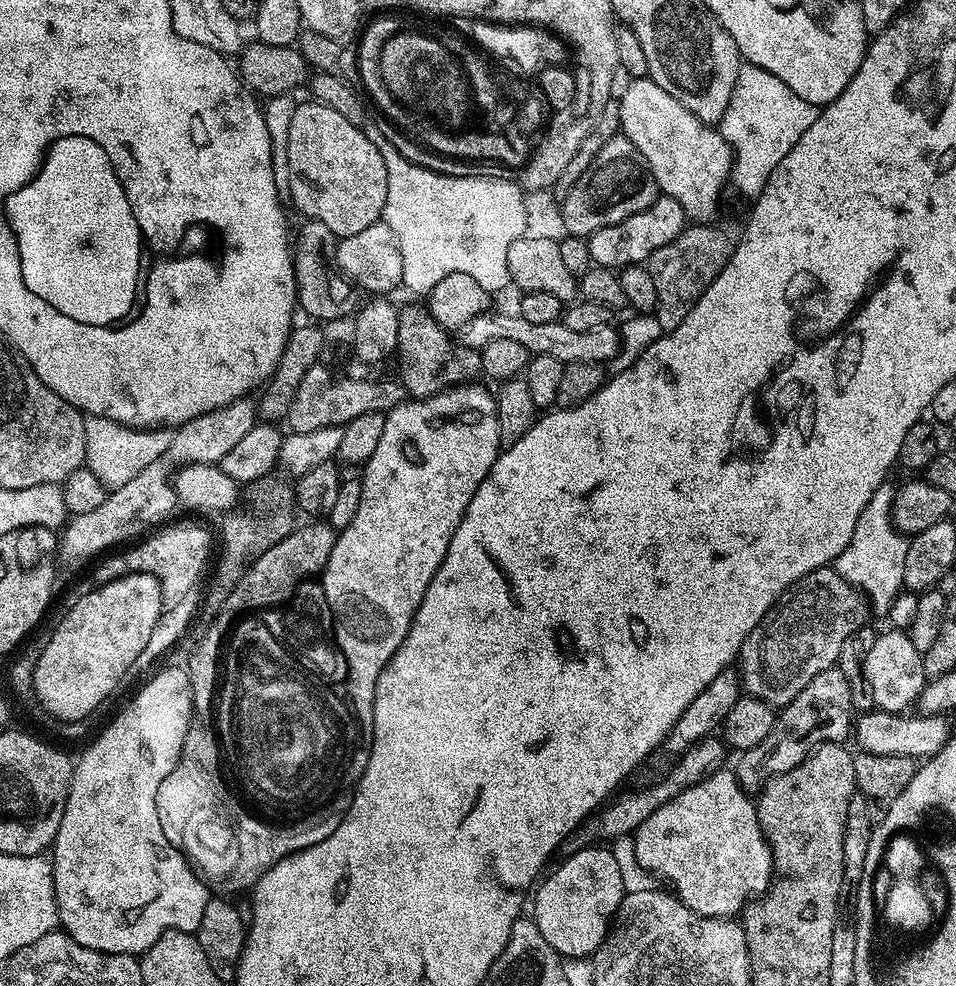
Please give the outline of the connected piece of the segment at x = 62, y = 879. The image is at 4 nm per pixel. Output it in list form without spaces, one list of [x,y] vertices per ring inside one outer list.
[[[167,666],[161,669],[105,726],[104,733],[81,754],[80,760],[78,756],[66,810],[50,849],[59,927],[74,942],[99,952],[136,956],[154,946],[163,932],[195,933],[210,899],[209,885],[198,875],[189,857],[162,834],[162,822],[158,822],[156,813],[158,786],[174,770],[184,736],[194,720],[187,671]]]

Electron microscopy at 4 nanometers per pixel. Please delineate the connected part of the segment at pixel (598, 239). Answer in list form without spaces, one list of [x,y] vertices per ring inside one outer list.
[[[660,194],[656,201],[646,210],[638,210],[638,214],[630,214],[630,218],[622,218],[622,222],[614,222],[614,226],[602,226],[602,230],[594,230],[587,237],[590,246],[590,258],[597,268],[619,270],[631,264],[644,264],[666,242],[674,242],[678,234],[689,223],[686,210],[674,198]]]

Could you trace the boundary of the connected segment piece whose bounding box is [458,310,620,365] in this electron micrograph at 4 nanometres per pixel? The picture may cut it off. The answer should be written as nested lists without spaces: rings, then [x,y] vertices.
[[[486,311],[481,316],[470,318],[466,326],[458,330],[459,343],[466,347],[482,349],[494,338],[510,338],[513,342],[522,342],[532,356],[550,354],[550,358],[558,358],[563,364],[574,362],[594,362],[604,364],[610,362],[620,349],[620,333],[612,324],[602,326],[598,330],[570,330],[563,322],[526,322],[519,314],[507,316],[504,312]]]

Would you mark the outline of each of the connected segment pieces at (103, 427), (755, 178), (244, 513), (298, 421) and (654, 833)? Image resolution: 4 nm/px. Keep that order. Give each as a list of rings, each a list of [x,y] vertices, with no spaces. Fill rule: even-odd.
[[[85,415],[86,467],[101,480],[108,490],[126,486],[130,478],[138,478],[146,466],[163,461],[170,450],[173,429],[171,428],[127,428],[110,418]]]
[[[747,62],[741,63],[738,82],[734,82],[734,94],[730,94],[730,106],[720,120],[718,131],[732,147],[731,187],[736,187],[744,196],[755,198],[768,185],[773,170],[790,154],[794,142],[814,126],[820,108],[798,98],[782,78],[774,78],[766,70]]]
[[[269,474],[262,479],[247,485],[244,494],[244,510],[233,510],[221,517],[220,536],[218,532],[218,560],[214,562],[210,584],[207,583],[202,601],[202,610],[209,616],[219,612],[221,605],[245,573],[250,564],[258,557],[277,545],[282,538],[289,535],[296,526],[294,516],[298,514],[295,487],[287,480]],[[242,510],[242,511],[241,511]],[[216,564],[216,566],[215,566]]]
[[[318,362],[302,378],[298,390],[292,395],[292,406],[288,409],[286,417],[287,427],[294,432],[309,432],[322,430],[326,426],[343,426],[348,424],[358,414],[367,412],[384,412],[399,404],[402,400],[401,389],[395,384],[388,384],[383,388],[370,380],[351,380],[344,376],[339,380],[328,368],[323,368],[323,363]]]
[[[732,770],[712,772],[698,783],[689,784],[686,790],[658,806],[636,829],[634,839],[640,865],[653,877],[661,876],[672,884],[668,885],[671,891],[687,908],[715,920],[739,917],[753,898],[767,893],[774,879],[772,846],[764,837],[753,797],[745,792]]]

